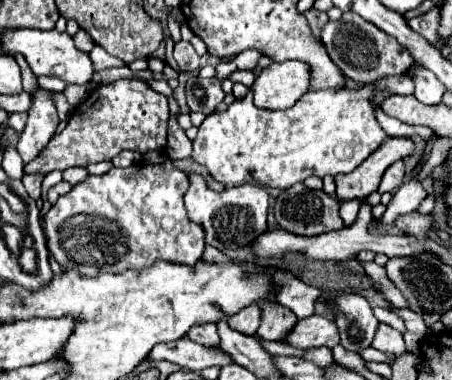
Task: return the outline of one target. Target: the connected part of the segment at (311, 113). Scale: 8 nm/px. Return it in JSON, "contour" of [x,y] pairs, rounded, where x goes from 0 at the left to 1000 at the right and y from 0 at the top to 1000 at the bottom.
{"contour":[[[803,226],[794,242],[785,242],[785,237],[684,237],[670,258],[666,258],[666,268],[657,268],[653,279],[644,279],[644,284],[635,284],[635,289],[586,289],[586,284],[569,284],[564,274],[560,274],[560,258],[555,258],[555,232],[551,232],[551,242],[538,253],[538,258],[529,258],[529,263],[520,263],[515,274],[507,274],[507,284],[498,289],[498,295],[489,295],[489,300],[467,300],[467,305],[458,305],[454,316],[449,316],[449,326],[440,332],[440,347],[436,347],[436,363],[427,368],[427,421],[436,426],[436,432],[445,432],[445,437],[454,437],[462,453],[467,453],[467,463],[476,468],[476,474],[485,474],[485,479],[493,479],[493,484],[502,484],[502,489],[529,489],[529,484],[546,484],[546,479],[569,479],[569,484],[582,484],[582,489],[595,489],[595,495],[617,495],[617,500],[631,500],[631,495],[639,495],[639,489],[648,489],[648,484],[657,484],[657,479],[670,479],[679,463],[706,463],[706,468],[715,468],[715,463],[746,463],[746,458],[763,458],[763,453],[777,453],[777,447],[785,447],[816,405],[825,405],[838,384],[843,384],[843,374],[856,363],[856,353],[852,353],[852,342],[834,326],[834,316],[830,316],[830,300],[825,300],[825,279],[821,279],[821,268],[816,268],[816,258],[825,253],[825,232],[816,232],[816,226]]]}

